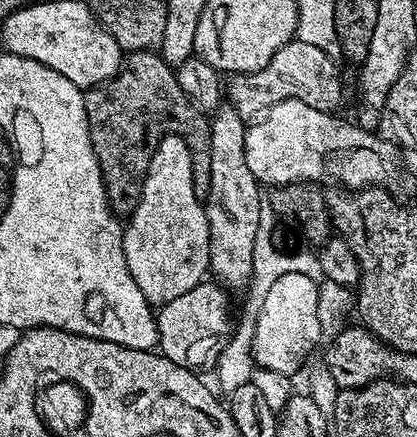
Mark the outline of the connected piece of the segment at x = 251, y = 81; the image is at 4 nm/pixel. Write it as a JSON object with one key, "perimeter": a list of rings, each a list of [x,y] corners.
{"perimeter":[[[293,40],[278,48],[270,62],[258,72],[231,75],[226,82],[226,98],[245,120],[263,115],[268,107],[287,98],[302,100],[302,104],[310,104],[310,108],[332,112],[344,98],[344,82],[336,65],[322,48]]]}

